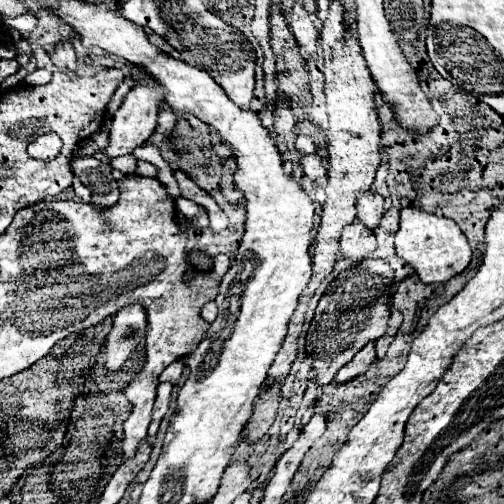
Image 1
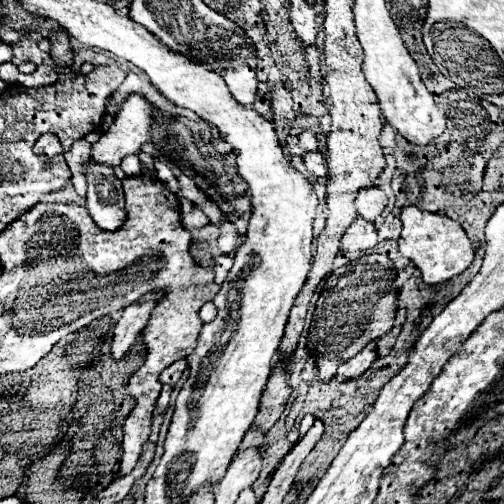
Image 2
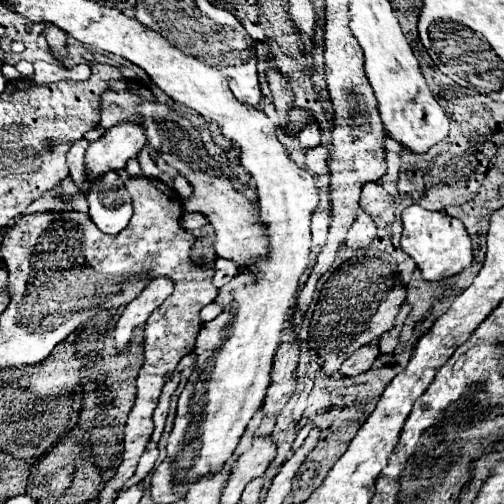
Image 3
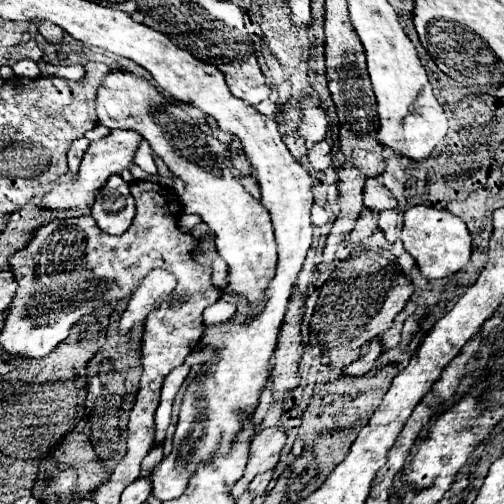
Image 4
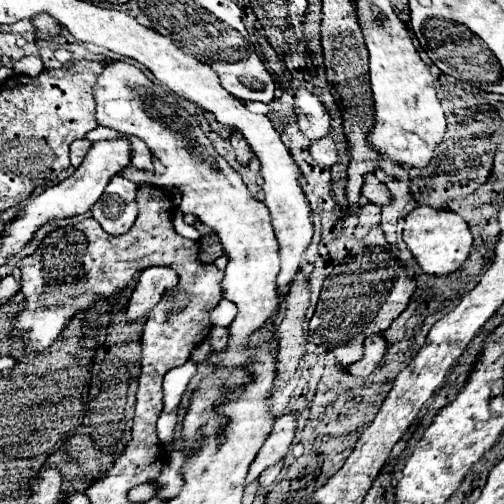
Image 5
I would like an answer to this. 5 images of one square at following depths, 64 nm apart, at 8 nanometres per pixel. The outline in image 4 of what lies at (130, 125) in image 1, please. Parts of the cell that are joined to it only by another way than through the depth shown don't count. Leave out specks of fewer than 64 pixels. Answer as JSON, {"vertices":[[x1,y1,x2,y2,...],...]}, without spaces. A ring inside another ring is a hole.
{"vertices":[[112,130,106,138,90,142,90,146,84,154,84,160,80,164,80,174,72,182,52,188,44,196,42,206,44,208,86,208,86,206,90,206,94,202,96,192,102,188,102,184,108,180,108,176,118,174,132,164,140,142,142,142,142,136,132,130]]}

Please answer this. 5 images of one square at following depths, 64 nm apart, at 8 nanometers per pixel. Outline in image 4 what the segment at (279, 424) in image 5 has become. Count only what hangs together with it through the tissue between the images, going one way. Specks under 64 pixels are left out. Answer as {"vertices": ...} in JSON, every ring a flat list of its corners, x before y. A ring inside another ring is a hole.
{"vertices":[[280,426,268,428,254,436,254,440,250,444,250,458,248,458,244,476,232,488,234,500,238,500,238,496,242,496,246,492,246,488,254,476,258,476,266,470,272,470,278,464,284,442,286,442,286,434,284,434,284,428,280,428]]}

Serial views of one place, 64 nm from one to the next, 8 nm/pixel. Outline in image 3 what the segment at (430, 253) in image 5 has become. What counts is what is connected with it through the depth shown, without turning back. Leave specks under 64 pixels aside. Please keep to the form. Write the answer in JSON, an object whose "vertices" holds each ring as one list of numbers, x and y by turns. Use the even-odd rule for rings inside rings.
{"vertices":[[412,204,402,212,402,224,404,224,404,232,402,232,400,246,416,262,424,280,436,282,442,278,450,278,472,264,474,260,472,240,460,220,448,214,430,212,418,204]]}

